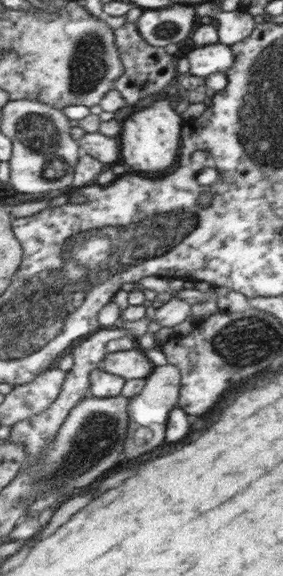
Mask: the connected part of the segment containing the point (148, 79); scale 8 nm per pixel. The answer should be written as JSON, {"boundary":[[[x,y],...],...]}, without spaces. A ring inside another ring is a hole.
{"boundary":[[[125,22],[114,30],[114,45],[118,50],[118,56],[124,68],[122,75],[116,78],[112,88],[118,91],[119,96],[128,106],[135,105],[139,100],[165,92],[166,86],[172,78],[181,79],[175,69],[175,62],[172,55],[168,55],[163,47],[148,45],[137,32],[135,23]]]}

